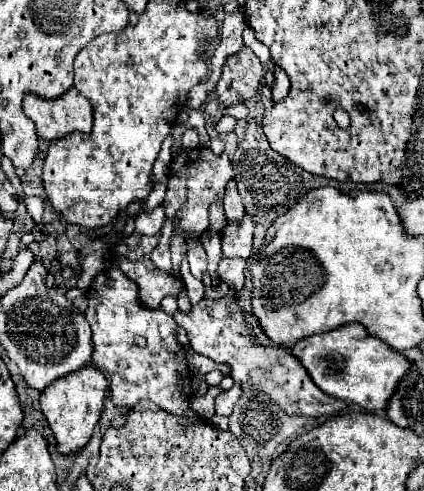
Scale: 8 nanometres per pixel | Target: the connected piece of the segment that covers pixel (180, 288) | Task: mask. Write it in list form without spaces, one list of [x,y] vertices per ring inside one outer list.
[[[121,257],[119,267],[129,279],[133,279],[139,285],[139,299],[147,307],[159,307],[161,299],[167,295],[179,297],[181,293],[185,293],[183,279],[177,277],[175,271],[157,269],[151,259],[129,261]]]

